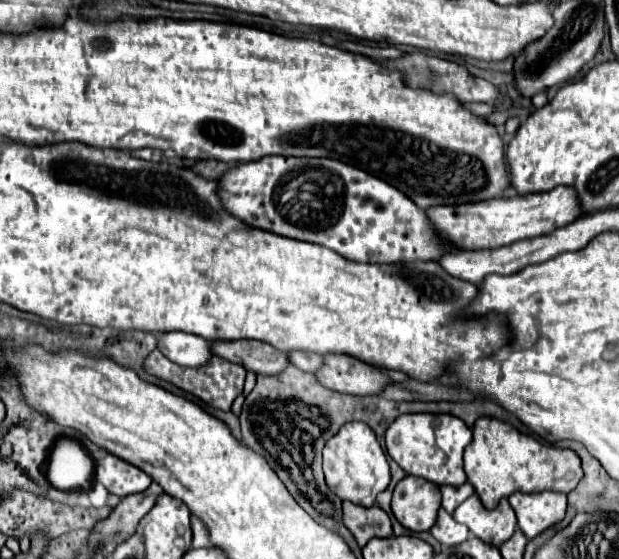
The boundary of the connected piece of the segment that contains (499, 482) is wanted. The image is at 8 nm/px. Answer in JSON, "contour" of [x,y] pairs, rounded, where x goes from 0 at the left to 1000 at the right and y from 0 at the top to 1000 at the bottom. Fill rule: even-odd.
{"contour":[[[777,746],[764,760],[764,789],[751,803],[751,846],[754,846],[758,864],[767,871],[767,882],[774,886],[774,893],[780,896],[780,903],[787,911],[796,911],[813,889],[822,889],[832,878],[864,882],[864,878],[887,875],[887,878],[919,882],[922,875],[932,871],[932,864],[942,853],[935,818],[929,818],[929,810],[922,803],[880,796],[880,792],[868,789],[858,778],[838,775],[822,757],[813,757],[813,753],[803,753],[803,750],[790,750],[790,746]]]}

